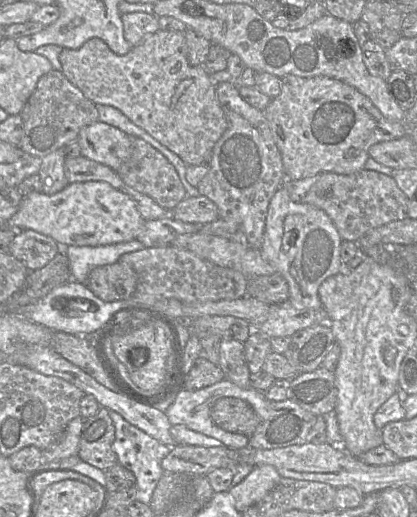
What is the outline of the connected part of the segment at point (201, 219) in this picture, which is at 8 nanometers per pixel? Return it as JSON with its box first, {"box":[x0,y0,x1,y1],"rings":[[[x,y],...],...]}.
{"box":[170,195,219,224],"rings":[[[187,195],[170,214],[176,220],[193,224],[211,223],[219,217],[216,204],[202,195],[197,197]]]}

